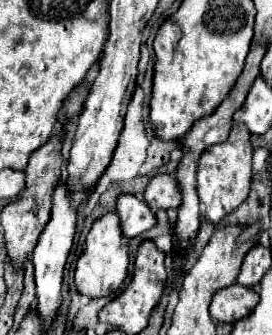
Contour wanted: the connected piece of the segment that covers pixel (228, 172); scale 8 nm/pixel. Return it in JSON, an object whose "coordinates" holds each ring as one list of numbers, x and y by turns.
{"coordinates":[[233,125,231,135,225,143,213,145,203,151,197,169,197,193,201,199,201,213,213,223,221,223,235,207,247,199,251,185,251,157,253,145,251,135,245,125]]}

